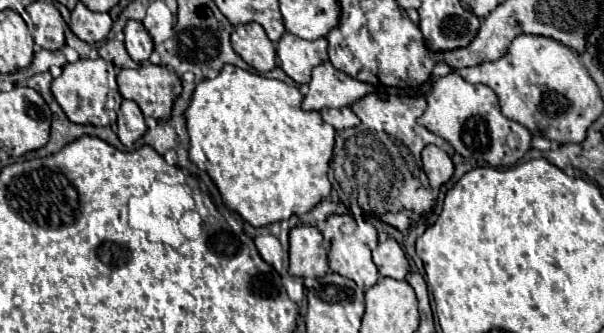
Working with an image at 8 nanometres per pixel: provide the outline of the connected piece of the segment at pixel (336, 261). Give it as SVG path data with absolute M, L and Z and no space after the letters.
M332 215L326 221L322 233L330 237L330 271L352 279L360 287L372 287L378 281L378 269L372 261L370 247L354 233L342 231L342 227L352 221L352 215Z

